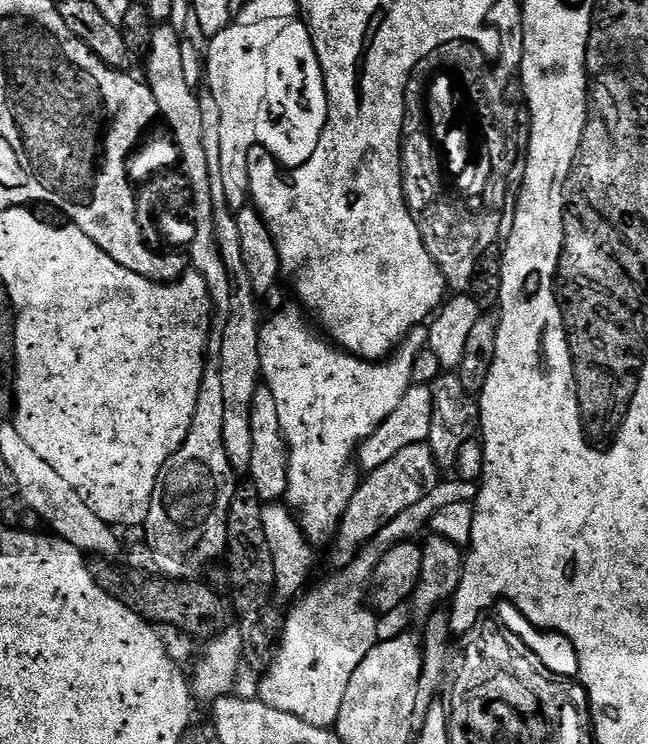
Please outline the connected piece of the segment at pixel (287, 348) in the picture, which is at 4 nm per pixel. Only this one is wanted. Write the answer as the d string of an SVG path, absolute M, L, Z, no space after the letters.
M299 303L276 312L260 326L260 375L262 384L274 394L278 404L278 417L284 440L288 444L289 484L286 495L287 507L298 517L301 530L310 545L327 545L336 535L346 506L354 498L358 483L354 457L364 441L398 410L398 402L406 398L413 386L414 358L428 346L428 329L421 326L408 333L399 348L387 357L386 362L360 360L343 348L337 348L319 331L312 332L309 317Z

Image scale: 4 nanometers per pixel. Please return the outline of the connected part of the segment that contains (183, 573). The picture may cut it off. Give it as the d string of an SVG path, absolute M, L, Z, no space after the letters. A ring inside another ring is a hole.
M219 334L209 336L208 361L190 430L182 446L162 466L154 486L150 510L142 525L148 548L152 551L152 564L156 567L153 569L177 582L203 577L208 564L214 563L219 556L221 559L228 546L227 518L238 476L222 442L226 405L222 395L221 354L222 338Z

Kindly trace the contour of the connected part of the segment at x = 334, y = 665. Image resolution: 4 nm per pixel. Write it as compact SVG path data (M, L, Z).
M459 478L445 479L434 490L430 490L430 494L426 494L426 498L418 502L418 506L402 510L398 518L391 520L369 544L357 552L352 563L332 574L336 576L322 581L312 593L308 592L299 602L293 603L290 608L292 613L287 613L284 622L284 631L279 638L279 647L276 649L273 664L261 675L259 700L266 706L274 706L274 710L282 710L282 714L294 714L294 718L310 722L310 726L332 728L338 718L338 710L342 710L342 698L346 694L346 686L350 686L350 677L353 676L354 670L358 670L362 658L366 658L366 654L370 654L370 650L378 642L378 635L376 636L378 616L372 611L366 599L368 580L372 577L374 566L378 566L386 550L390 550L396 544L411 541L423 528L425 531L431 525L434 514L438 514L438 510L442 510L444 506L451 506L454 502L472 504L477 491L475 483Z

